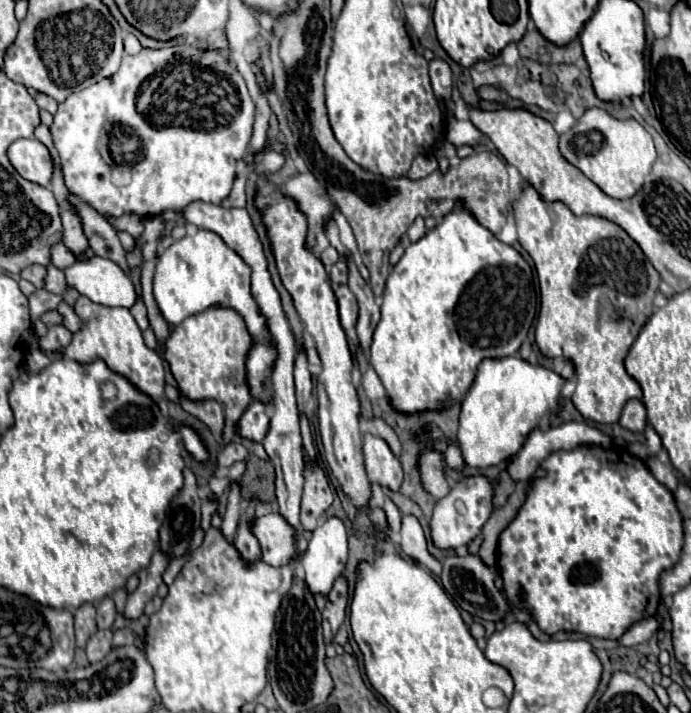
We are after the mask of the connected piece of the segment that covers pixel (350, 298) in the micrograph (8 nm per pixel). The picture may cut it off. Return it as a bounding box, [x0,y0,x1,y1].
[336,285,358,331]

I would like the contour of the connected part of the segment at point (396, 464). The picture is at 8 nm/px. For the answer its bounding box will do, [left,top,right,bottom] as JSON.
[364,433,402,491]

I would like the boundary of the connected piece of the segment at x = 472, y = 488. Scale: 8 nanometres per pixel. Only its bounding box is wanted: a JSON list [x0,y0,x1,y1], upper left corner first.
[430,475,494,549]

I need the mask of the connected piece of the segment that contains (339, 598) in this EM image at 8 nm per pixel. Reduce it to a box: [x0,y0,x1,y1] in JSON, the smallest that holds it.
[322,575,348,641]

